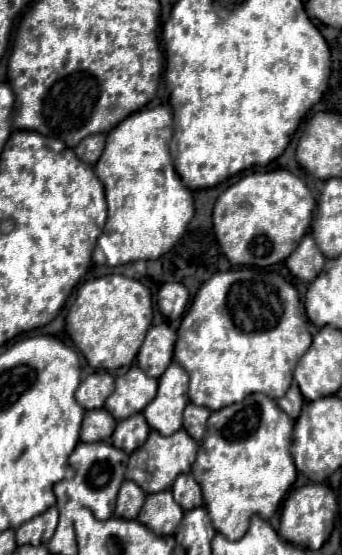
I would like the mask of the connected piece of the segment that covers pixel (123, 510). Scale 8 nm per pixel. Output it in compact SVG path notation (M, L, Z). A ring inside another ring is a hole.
M126 480L118 492L118 502L116 502L116 510L114 510L114 516L118 518L130 518L134 520L142 508L146 500L146 494L142 492L140 486L136 486L134 482Z

